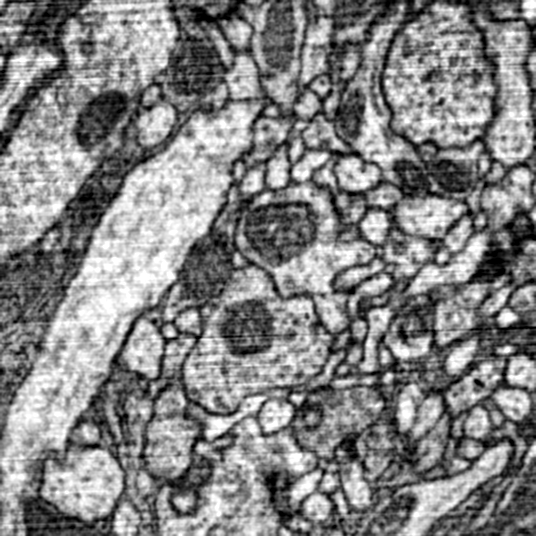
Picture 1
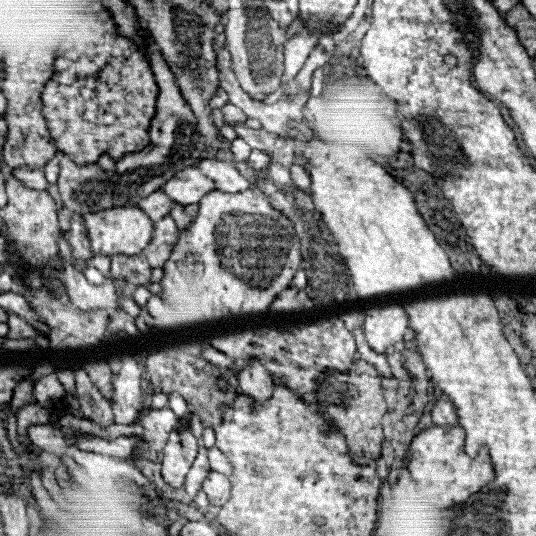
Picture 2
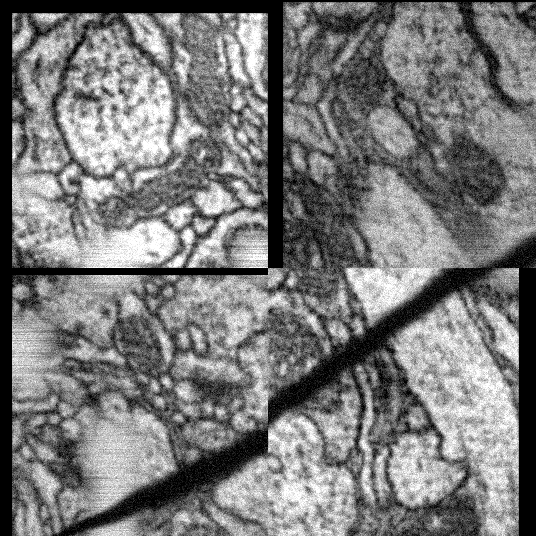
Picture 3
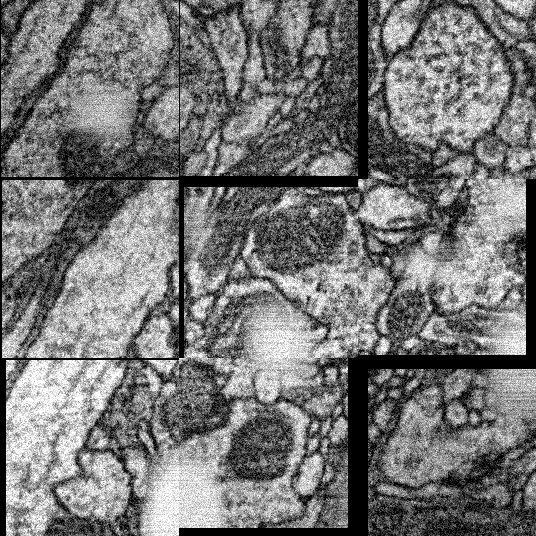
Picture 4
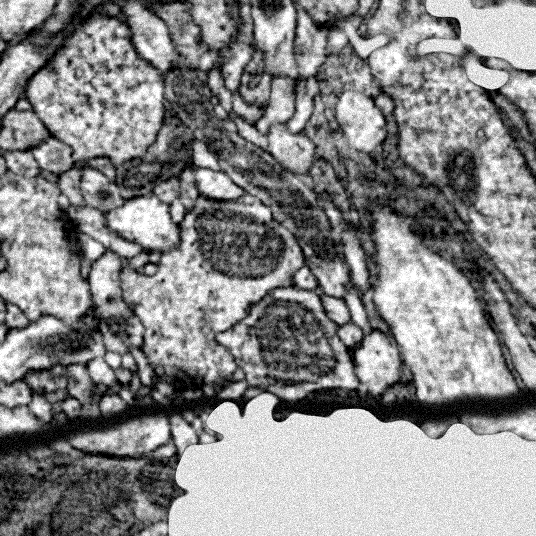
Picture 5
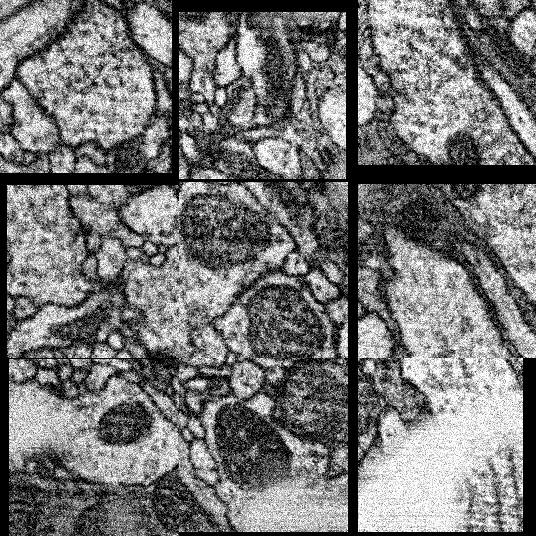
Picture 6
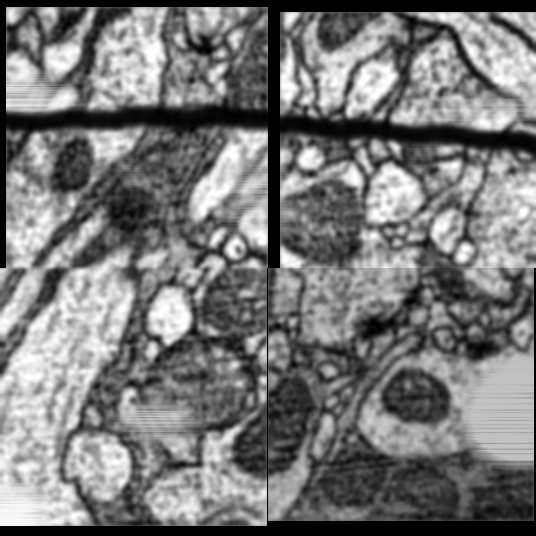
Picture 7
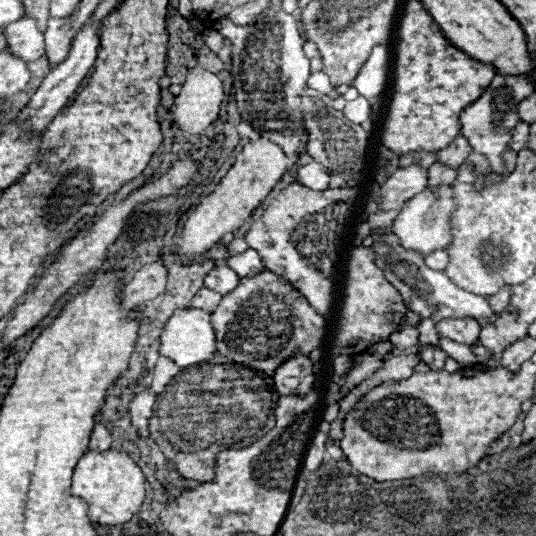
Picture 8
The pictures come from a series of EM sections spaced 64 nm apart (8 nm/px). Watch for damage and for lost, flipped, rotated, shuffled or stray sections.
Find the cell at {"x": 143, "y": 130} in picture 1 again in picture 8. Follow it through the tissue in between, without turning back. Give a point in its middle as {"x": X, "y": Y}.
{"x": 198, "y": 103}

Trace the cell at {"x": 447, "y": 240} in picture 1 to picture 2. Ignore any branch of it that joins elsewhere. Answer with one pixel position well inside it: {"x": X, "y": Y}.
{"x": 79, "y": 243}

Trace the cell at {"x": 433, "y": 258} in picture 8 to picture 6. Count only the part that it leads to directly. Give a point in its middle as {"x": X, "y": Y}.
{"x": 89, "y": 267}

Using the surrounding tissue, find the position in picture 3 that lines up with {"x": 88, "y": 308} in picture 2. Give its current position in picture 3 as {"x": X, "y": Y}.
{"x": 104, "y": 303}

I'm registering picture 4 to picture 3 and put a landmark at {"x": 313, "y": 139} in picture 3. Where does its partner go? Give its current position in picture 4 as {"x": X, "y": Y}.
{"x": 243, "y": 125}

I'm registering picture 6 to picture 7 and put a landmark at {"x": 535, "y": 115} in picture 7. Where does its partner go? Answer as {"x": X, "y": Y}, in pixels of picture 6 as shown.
{"x": 3, "y": 75}

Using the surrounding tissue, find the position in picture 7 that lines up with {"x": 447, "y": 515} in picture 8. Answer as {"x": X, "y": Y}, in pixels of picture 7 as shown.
{"x": 457, "y": 495}

